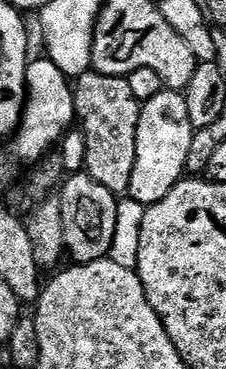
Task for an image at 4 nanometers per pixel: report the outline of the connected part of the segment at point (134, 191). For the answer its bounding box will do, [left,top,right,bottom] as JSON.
[129,90,196,206]

